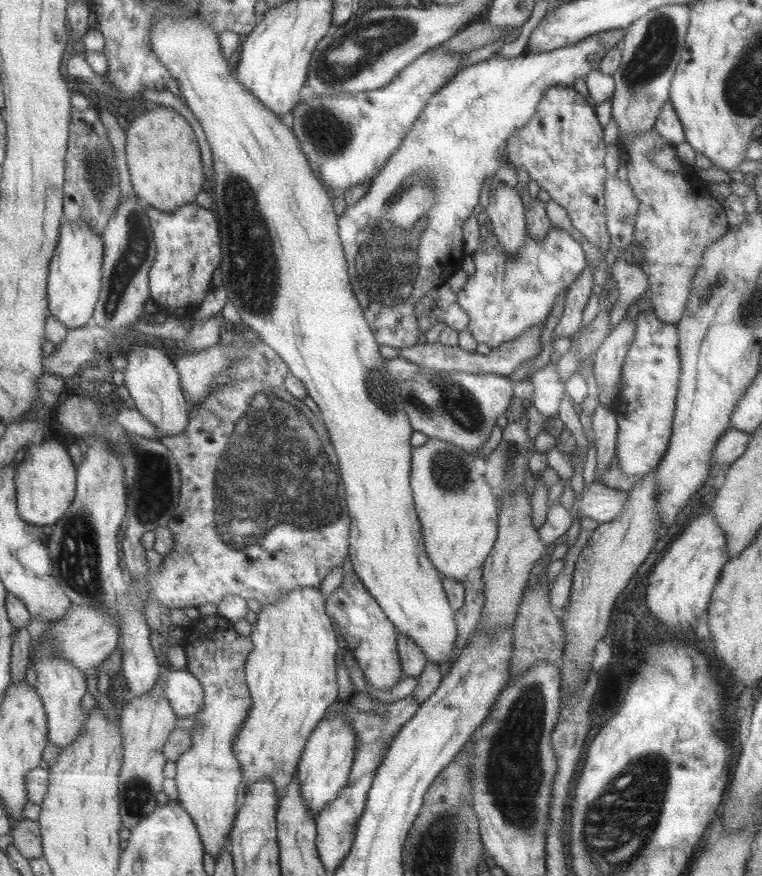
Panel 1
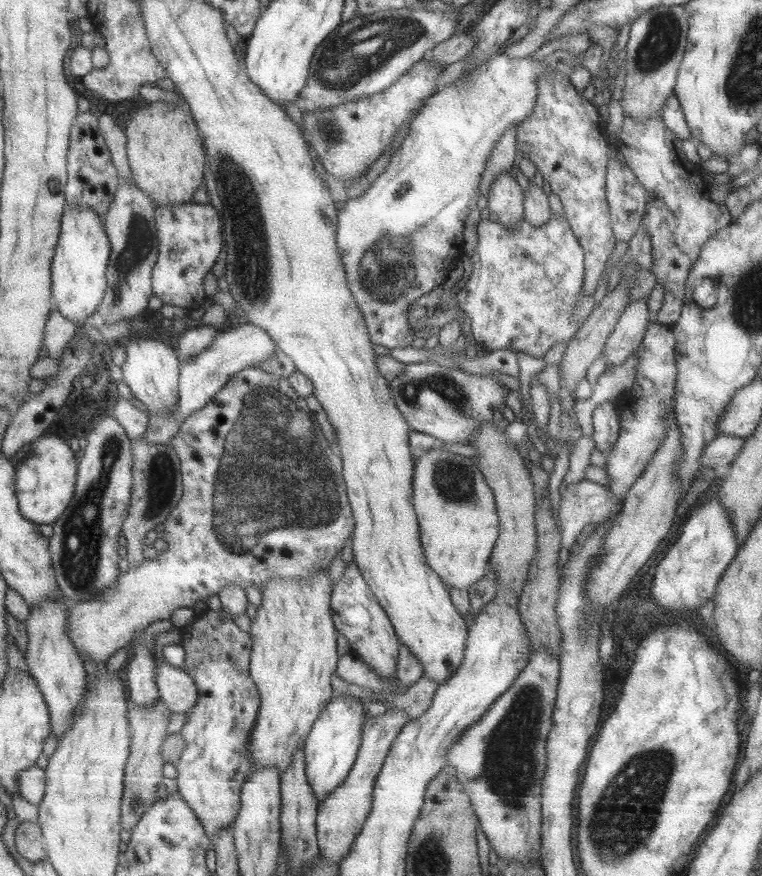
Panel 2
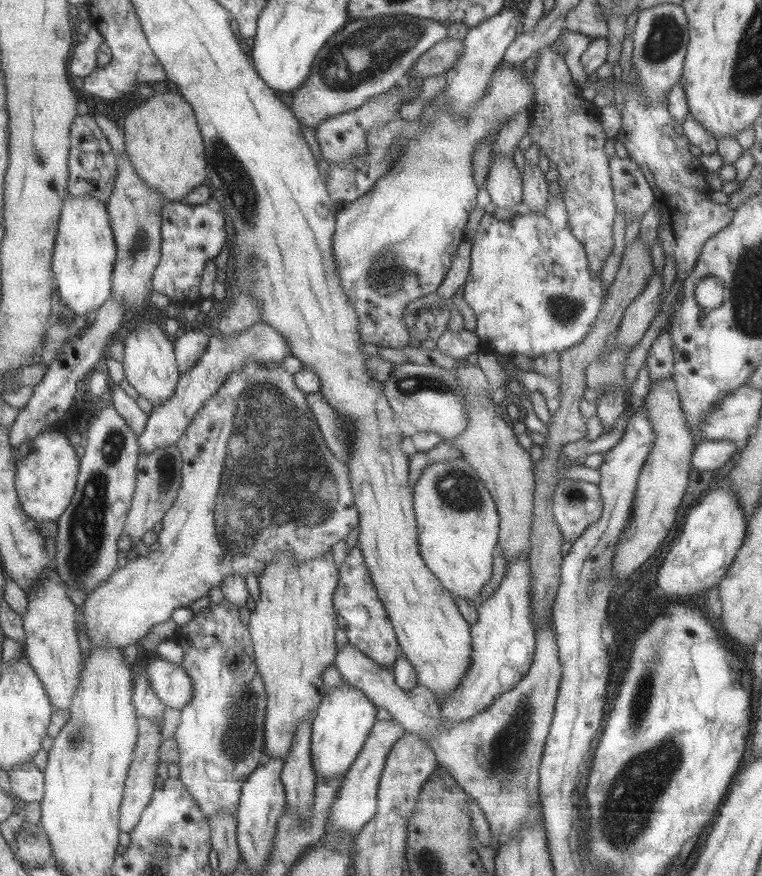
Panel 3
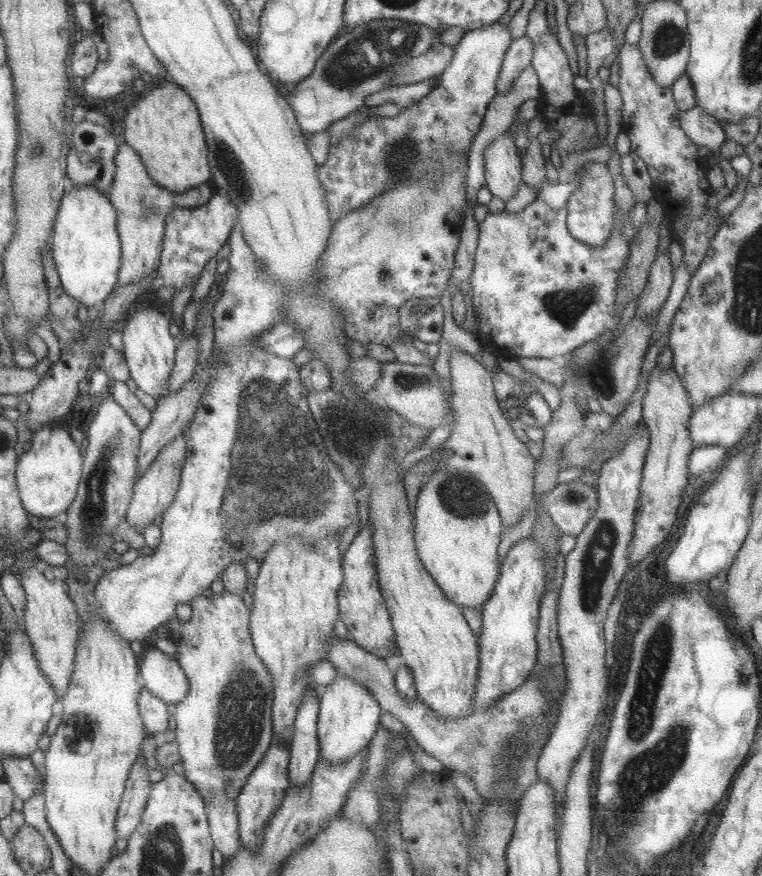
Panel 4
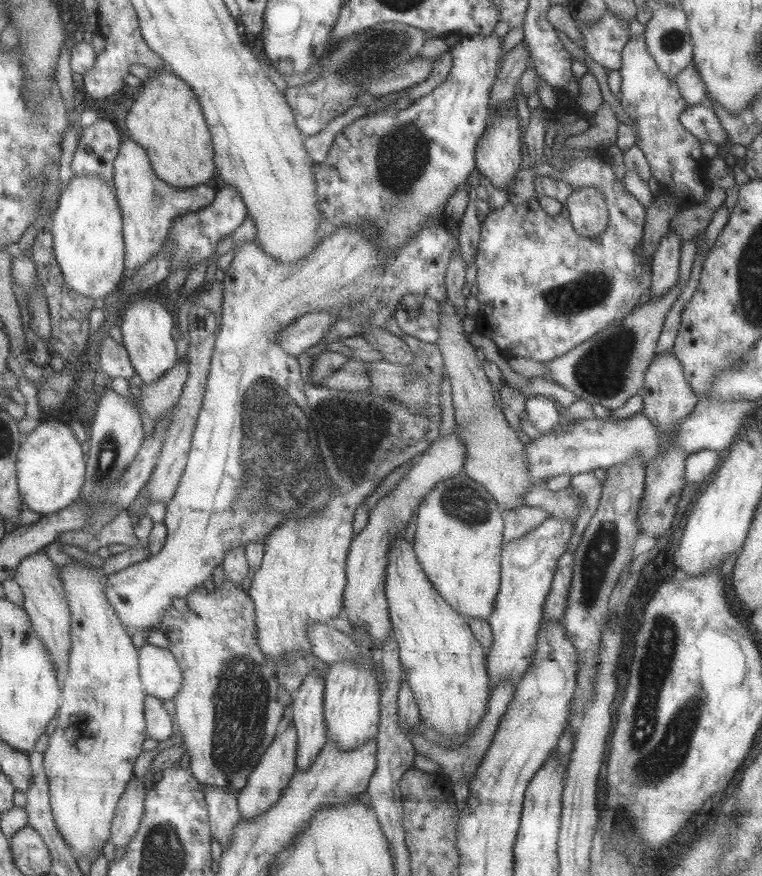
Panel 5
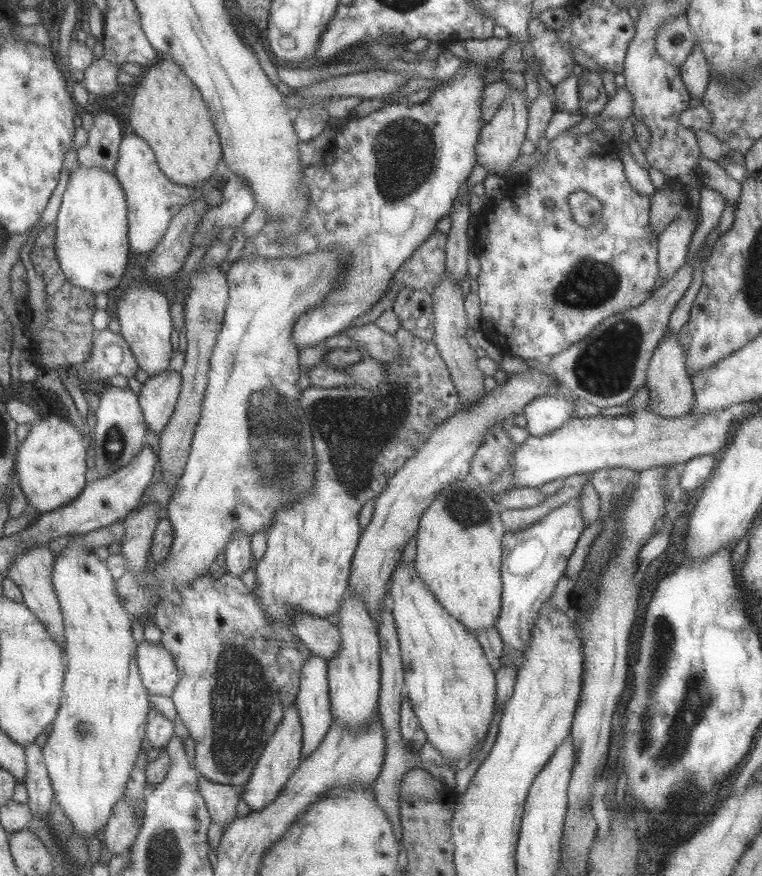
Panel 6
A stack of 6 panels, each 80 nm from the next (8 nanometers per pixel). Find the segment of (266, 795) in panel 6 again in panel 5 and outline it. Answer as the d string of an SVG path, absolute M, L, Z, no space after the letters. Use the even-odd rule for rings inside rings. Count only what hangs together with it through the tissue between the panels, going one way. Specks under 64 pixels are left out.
M292 721L283 724L271 744L263 751L261 758L248 774L245 786L236 795L236 803L240 820L255 819L257 815L269 810L287 786L295 768L296 732Z

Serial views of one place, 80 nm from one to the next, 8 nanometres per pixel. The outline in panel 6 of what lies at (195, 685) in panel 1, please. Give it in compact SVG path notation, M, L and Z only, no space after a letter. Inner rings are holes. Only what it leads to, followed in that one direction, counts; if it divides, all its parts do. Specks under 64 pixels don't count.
M145 640L136 645L138 673L148 695L171 696L179 673L173 657L159 643Z

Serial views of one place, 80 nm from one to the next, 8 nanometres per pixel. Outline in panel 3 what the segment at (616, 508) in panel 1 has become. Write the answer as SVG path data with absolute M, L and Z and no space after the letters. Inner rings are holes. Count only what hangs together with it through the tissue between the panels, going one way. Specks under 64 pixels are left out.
M561 479L552 494L552 513L564 542L581 536L585 527L599 520L603 501L592 483Z

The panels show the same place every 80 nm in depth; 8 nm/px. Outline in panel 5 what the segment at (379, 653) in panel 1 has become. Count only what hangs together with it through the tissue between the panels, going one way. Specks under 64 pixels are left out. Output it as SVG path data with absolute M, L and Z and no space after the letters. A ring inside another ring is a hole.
M455 424L446 436L436 438L419 456L410 463L407 462L407 468L399 483L394 490L377 501L368 514L366 525L350 542L344 564L346 581L342 592L341 615L349 621L353 629L361 629L368 634L376 651L390 638L390 632L392 632L388 604L383 592L384 564L390 540L397 531L401 533L405 530L411 511L413 510L416 514L415 508L418 508L420 500L423 500L425 494L431 492L441 480L463 474L463 459L464 446L458 438Z

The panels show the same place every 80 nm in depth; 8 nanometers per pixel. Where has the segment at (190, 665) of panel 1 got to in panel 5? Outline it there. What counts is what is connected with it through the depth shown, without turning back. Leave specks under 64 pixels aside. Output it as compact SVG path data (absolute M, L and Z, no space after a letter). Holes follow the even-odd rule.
M228 580L214 587L212 592L208 592L203 585L194 588L189 594L186 595L186 603L188 610L185 613L180 613L172 606L164 613L161 614L161 619L159 619L158 630L165 633L168 640L167 650L171 652L177 664L180 666L182 672L182 685L178 694L176 694L172 701L174 702L174 716L173 720L181 733L182 747L184 748L184 754L189 756L188 768L193 778L199 782L202 786L216 786L217 788L228 788L231 792L237 793L240 788L245 786L248 774L251 769L257 764L257 761L261 758L263 751L271 744L271 741L279 732L282 726L282 714L284 710L289 709L293 695L297 692L299 685L303 682L303 679L310 673L316 672L320 674L320 678L325 678L326 672L328 671L328 664L319 660L311 652L303 652L302 650L294 650L293 652L286 652L286 656L282 660L269 660L265 658L263 654L259 652L259 647L257 646L257 639L255 631L255 614L253 608L253 601L250 596L247 595L241 589L240 584L233 584Z

